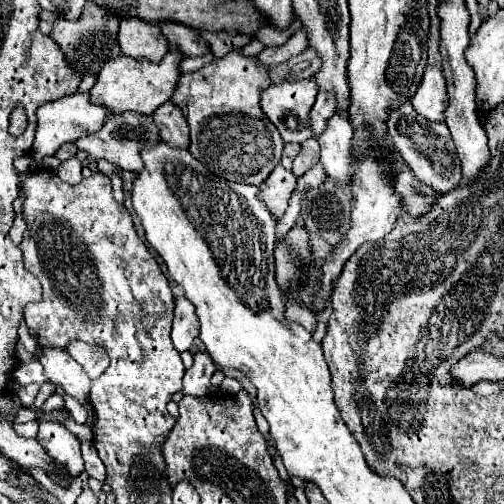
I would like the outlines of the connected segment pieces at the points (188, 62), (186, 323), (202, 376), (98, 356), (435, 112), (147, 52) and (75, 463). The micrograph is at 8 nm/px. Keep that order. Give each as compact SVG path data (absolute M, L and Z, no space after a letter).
M206 54L206 56L202 56L202 58L182 58L182 62L180 62L180 72L184 74L184 72L196 72L196 70L200 70L200 68L204 68L208 62L212 62L214 60L214 56L212 54Z
M178 296L174 308L174 324L172 324L172 342L178 352L184 352L192 346L198 336L198 320L194 314L194 306L188 298Z
M196 352L194 354L194 364L190 370L186 370L184 378L184 394L190 396L206 396L206 388L210 386L210 378L216 372L216 366L206 352Z
M72 340L66 346L66 350L84 368L90 378L98 378L108 368L110 358L108 358L108 354L106 354L106 350L102 346Z
M426 68L418 92L412 98L414 110L430 122L444 122L444 110L448 106L446 80L442 70Z
M124 18L118 30L118 44L124 56L160 62L170 50L160 26L140 18Z
M40 422L40 432L38 432L38 442L74 474L74 478L84 470L84 460L80 452L80 442L78 438L64 428L60 422Z

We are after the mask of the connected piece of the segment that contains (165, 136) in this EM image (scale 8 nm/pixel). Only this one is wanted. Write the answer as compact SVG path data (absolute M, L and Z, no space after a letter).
M166 102L162 104L154 114L152 114L156 126L160 128L160 138L170 144L170 146L178 146L178 148L188 148L188 124L186 118L182 114L182 110L172 104Z

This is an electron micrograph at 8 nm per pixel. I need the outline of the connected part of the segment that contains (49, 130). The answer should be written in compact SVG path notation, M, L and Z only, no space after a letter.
M88 92L86 94L72 94L54 102L48 102L44 106L38 108L38 128L36 128L36 140L32 146L32 160L40 162L46 156L52 156L62 144L66 142L74 142L78 136L82 134L92 134L96 130L102 128L102 122L106 122L106 110L102 110L102 106L94 106L88 100Z

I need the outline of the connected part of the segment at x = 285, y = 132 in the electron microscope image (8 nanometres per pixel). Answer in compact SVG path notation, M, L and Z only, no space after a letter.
M314 80L282 82L262 92L262 112L278 128L284 142L304 142L312 136L308 114L316 94L318 88L314 86Z

